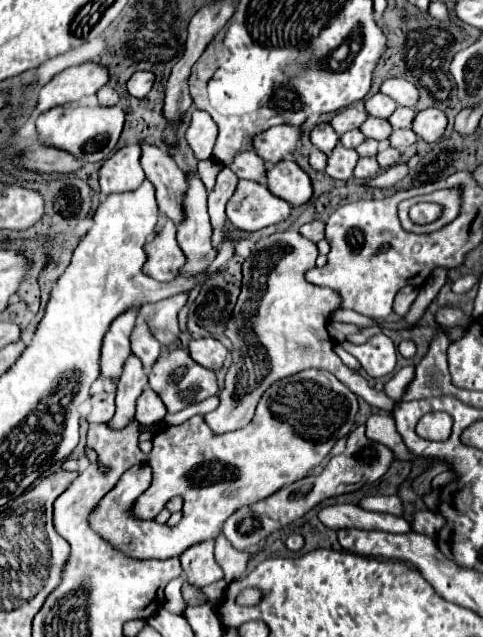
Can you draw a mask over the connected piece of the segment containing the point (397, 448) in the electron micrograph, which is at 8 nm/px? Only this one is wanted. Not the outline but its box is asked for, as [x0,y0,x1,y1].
[366,415,414,459]

